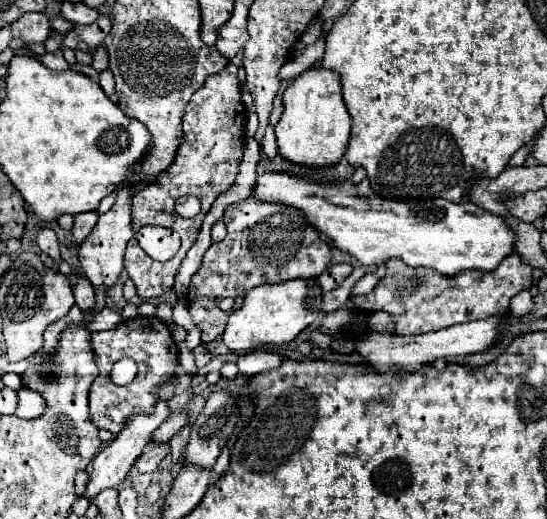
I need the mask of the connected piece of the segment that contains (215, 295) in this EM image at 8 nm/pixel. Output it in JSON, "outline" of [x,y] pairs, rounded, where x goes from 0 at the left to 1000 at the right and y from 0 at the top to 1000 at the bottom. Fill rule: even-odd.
{"outline":[[[446,383],[439,391],[417,395],[410,410],[410,430],[417,437],[417,453],[402,468],[388,468],[384,480],[373,487],[369,514],[351,534],[344,553],[344,595],[351,615],[369,634],[369,661],[388,661],[402,642],[410,642],[413,615],[420,599],[406,599],[399,584],[406,576],[431,576],[450,568],[461,553],[483,549],[483,545],[516,545],[527,538],[570,538],[585,534],[585,526],[603,511],[607,487],[596,461],[585,457],[585,449],[567,434],[567,426],[556,418],[556,410],[541,399],[527,399],[516,391],[490,391],[490,387],[468,387],[468,383]]]}

